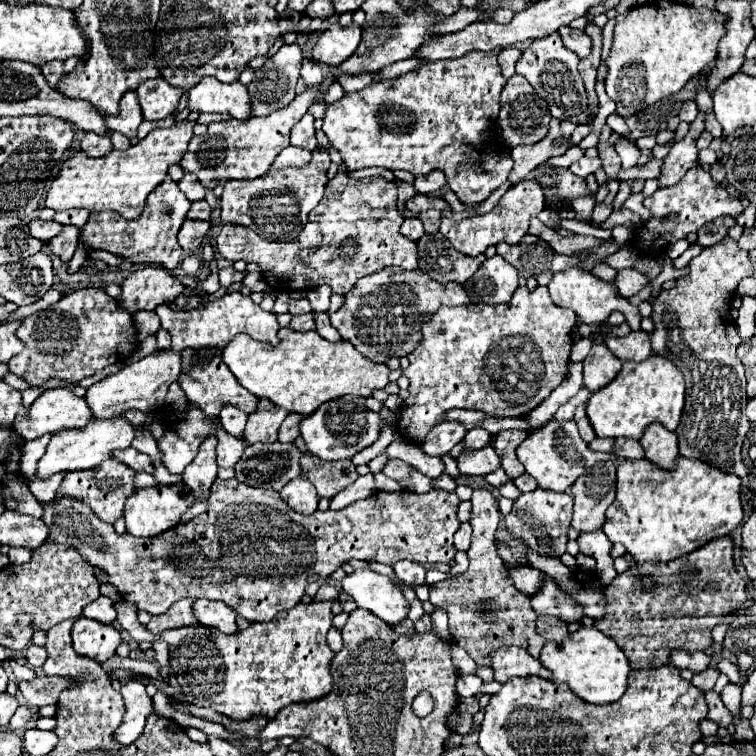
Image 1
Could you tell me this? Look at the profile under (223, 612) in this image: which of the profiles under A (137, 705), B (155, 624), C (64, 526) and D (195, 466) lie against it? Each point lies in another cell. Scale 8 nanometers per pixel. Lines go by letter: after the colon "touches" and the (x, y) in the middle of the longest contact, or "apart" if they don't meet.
A: apart
B: touches (193, 613)
C: touches (219, 600)
D: apart

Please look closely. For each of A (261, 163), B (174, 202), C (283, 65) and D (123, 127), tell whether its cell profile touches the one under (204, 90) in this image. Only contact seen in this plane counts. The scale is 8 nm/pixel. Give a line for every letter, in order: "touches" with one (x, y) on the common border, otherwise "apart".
A: touches (241, 119)
B: apart
C: touches (250, 101)
D: apart

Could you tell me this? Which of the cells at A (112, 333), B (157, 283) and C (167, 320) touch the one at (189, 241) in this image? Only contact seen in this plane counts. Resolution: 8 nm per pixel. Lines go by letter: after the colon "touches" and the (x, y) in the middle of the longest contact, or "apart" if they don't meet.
A: apart
B: apart
C: apart

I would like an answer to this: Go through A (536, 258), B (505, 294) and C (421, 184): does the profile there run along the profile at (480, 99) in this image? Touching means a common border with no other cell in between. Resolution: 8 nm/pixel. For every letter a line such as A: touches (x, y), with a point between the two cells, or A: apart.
A: apart
B: apart
C: touches (432, 171)

